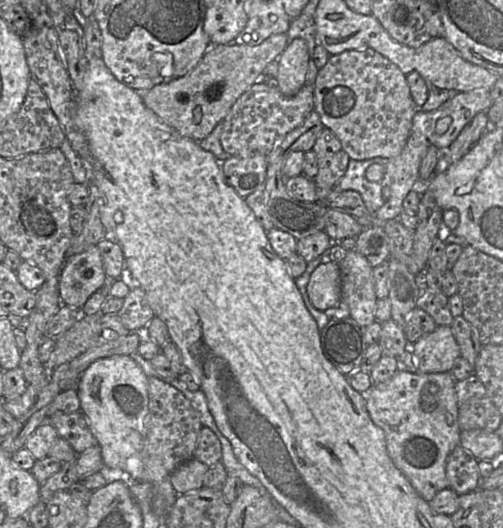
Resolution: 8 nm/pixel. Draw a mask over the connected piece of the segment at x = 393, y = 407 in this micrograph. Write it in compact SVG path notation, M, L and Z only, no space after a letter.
M396 371L390 379L371 385L364 394L371 420L385 433L388 455L416 493L427 502L437 492L448 488L445 471L447 457L460 444L461 430L458 424L455 381L450 371L430 374Z

